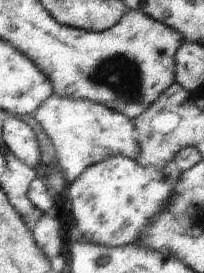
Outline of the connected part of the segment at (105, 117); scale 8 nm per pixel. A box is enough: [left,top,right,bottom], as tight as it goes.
[32,94,139,181]

